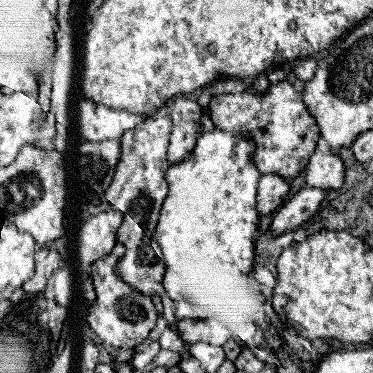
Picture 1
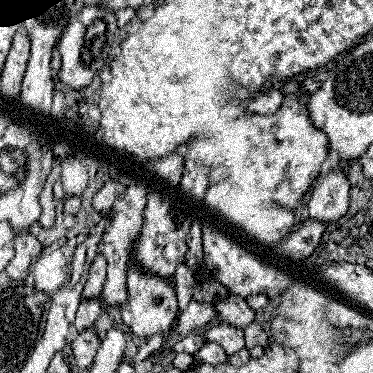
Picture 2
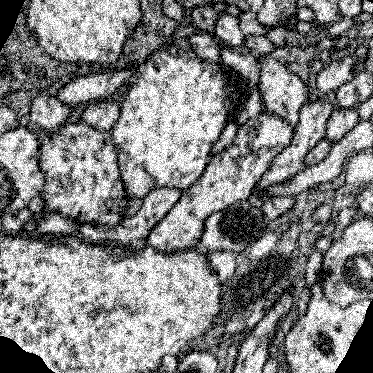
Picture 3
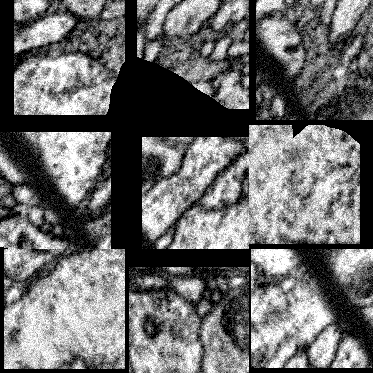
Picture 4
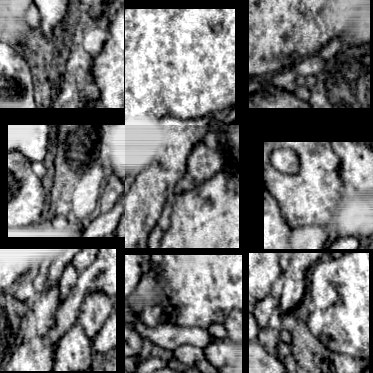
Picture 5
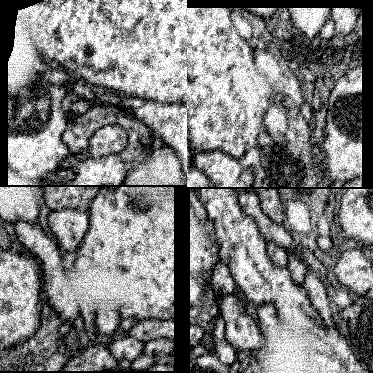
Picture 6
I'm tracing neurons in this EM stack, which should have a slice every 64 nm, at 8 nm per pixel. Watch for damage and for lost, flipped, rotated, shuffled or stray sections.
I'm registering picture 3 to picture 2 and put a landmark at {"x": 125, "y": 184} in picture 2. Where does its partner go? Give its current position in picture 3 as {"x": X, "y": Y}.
{"x": 263, "y": 210}

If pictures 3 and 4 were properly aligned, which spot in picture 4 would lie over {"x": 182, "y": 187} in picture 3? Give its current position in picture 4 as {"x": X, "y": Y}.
{"x": 198, "y": 203}

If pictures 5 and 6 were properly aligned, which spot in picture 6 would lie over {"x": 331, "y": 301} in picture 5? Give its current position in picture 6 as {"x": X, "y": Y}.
{"x": 24, "y": 295}

